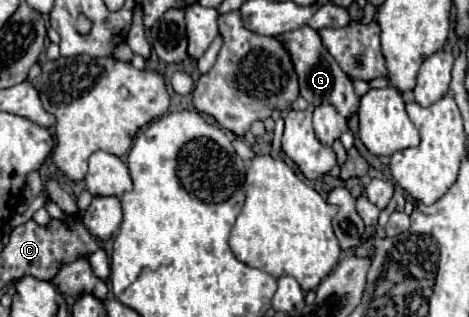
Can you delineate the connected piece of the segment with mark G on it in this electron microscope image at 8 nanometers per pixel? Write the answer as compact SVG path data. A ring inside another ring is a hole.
M300 28L296 32L288 32L288 36L278 36L278 40L284 44L284 48L290 52L298 80L300 80L300 96L314 106L332 104L338 114L342 114L346 120L358 112L360 98L354 94L352 80L340 70L336 60L326 52L326 48L320 42L320 36L312 28Z

